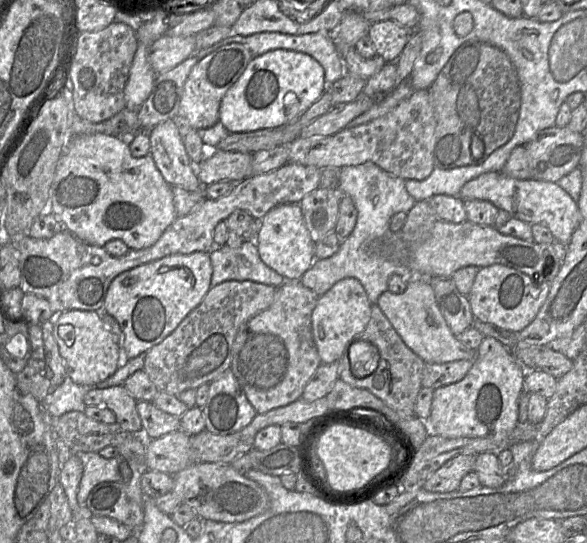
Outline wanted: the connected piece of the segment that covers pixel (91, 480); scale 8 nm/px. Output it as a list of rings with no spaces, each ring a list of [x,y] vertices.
[[[79,452],[76,454],[82,462],[83,474],[77,491],[77,502],[84,507],[92,489],[102,482],[121,482],[119,463],[121,457],[104,458],[98,452]]]

